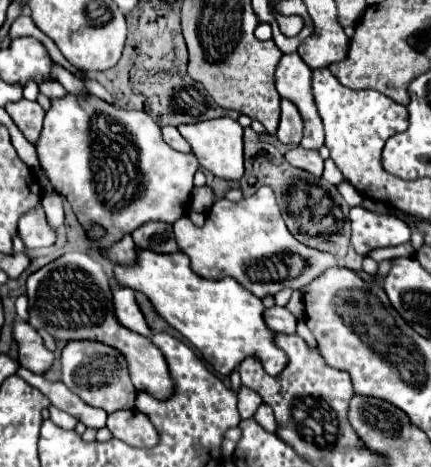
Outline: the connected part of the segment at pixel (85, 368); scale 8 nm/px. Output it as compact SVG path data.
M69 341L61 351L61 381L65 377L65 385L77 393L85 403L105 409L107 413L119 409L133 409L131 401L135 399L135 387L127 373L127 363L117 349L95 343L95 341Z

